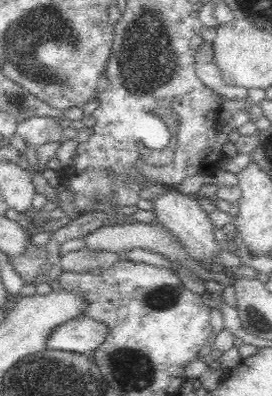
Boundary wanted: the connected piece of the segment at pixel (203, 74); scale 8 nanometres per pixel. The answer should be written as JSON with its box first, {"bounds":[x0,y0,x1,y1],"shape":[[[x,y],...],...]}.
{"bounds":[194,42,248,100],"shape":[[[203,42],[201,46],[194,52],[194,68],[199,80],[212,91],[215,91],[222,98],[246,99],[248,100],[248,90],[246,88],[238,88],[227,84],[223,80],[220,68],[214,61],[214,52],[212,44]]]}

